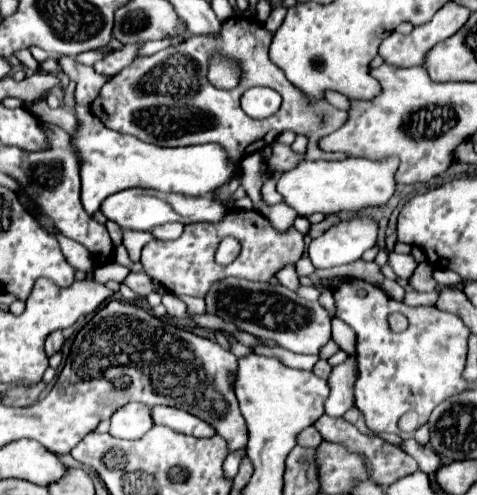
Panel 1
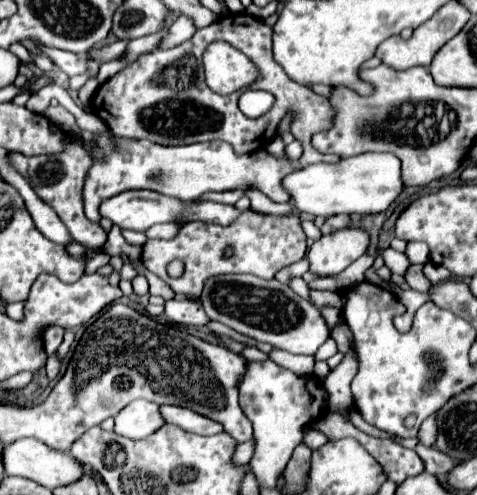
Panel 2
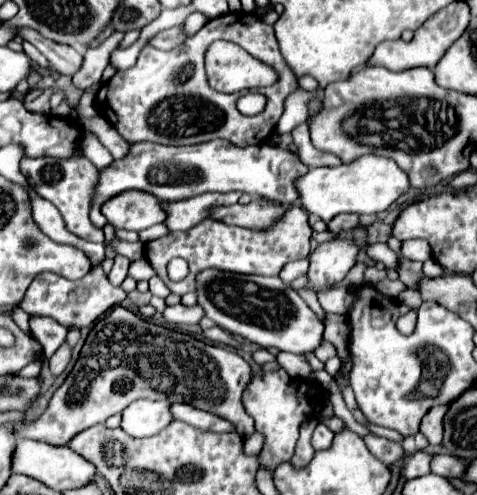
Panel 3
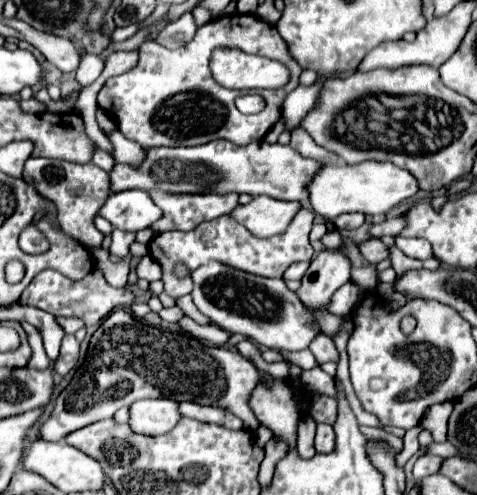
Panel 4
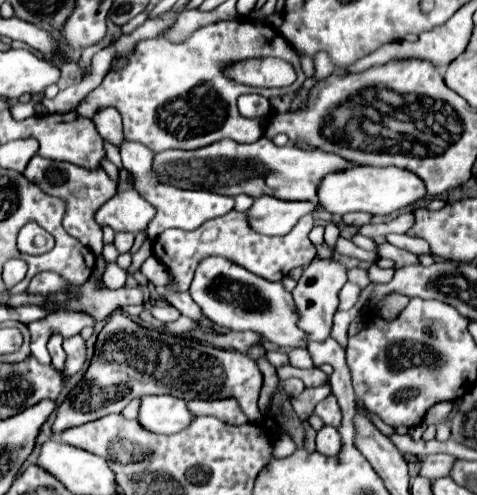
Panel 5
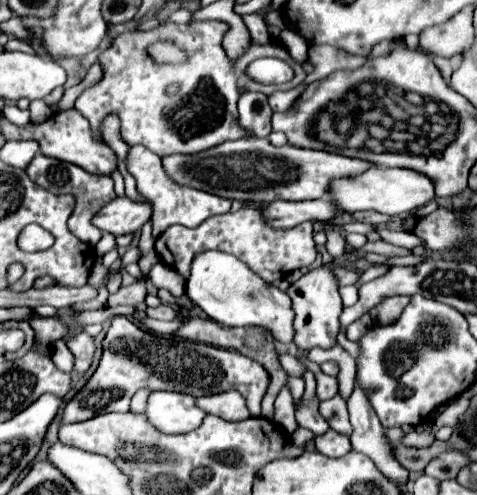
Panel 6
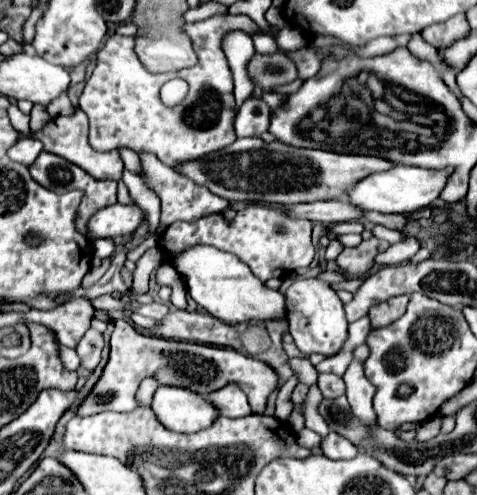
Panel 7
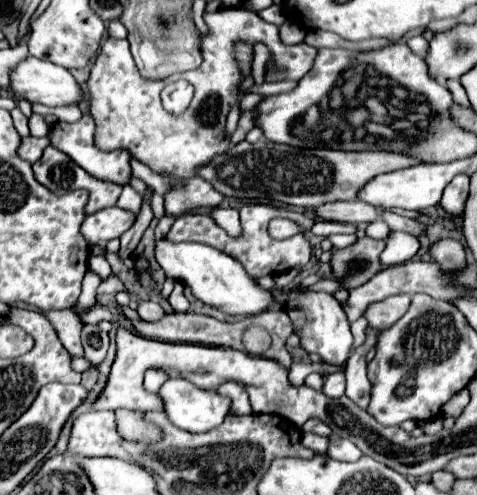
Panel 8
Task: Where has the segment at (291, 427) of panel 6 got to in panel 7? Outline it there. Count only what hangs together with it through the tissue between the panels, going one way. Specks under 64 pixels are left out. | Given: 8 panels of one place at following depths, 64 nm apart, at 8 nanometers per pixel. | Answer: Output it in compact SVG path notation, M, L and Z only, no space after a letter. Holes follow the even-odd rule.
M293 375L280 389L275 402L275 417L282 421L288 421L289 415L293 410L293 404L290 396L298 384L298 378Z

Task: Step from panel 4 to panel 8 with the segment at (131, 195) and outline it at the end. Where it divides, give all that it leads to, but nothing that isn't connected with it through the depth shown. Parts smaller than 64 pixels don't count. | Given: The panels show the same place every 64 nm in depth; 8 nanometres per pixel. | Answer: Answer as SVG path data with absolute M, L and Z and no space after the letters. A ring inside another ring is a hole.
M118 206L104 208L96 214L86 216L82 222L82 236L88 244L102 244L112 238L120 238L132 224L136 222L136 214L130 210L122 210Z

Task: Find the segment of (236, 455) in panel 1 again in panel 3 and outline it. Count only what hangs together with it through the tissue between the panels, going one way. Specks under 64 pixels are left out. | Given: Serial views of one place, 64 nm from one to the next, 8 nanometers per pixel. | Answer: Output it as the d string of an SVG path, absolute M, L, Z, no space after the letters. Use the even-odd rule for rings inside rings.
M255 432L244 441L244 451L248 455L258 454L262 449L264 437L262 434Z

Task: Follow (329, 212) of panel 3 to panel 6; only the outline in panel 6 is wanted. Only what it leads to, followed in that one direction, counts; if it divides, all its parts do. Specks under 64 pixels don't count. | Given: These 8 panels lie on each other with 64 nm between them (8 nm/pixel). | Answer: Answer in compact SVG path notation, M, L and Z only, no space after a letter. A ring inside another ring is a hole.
M370 168L360 176L340 178L332 182L328 188L332 204L340 208L340 212L356 212L356 210L376 210L386 216L410 214L418 206L424 206L428 200L434 198L434 186L426 176L420 176L414 170L406 168Z

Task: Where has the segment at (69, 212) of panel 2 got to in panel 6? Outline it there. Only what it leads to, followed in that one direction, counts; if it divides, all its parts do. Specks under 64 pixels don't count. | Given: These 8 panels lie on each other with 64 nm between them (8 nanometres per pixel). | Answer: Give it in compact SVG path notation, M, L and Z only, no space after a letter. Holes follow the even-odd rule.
M36 154L34 160L30 162L30 168L26 168L28 176L42 188L54 192L54 188L60 188L62 194L72 194L76 204L74 204L74 210L68 218L68 230L74 232L76 238L84 240L86 244L90 244L92 248L100 242L102 234L98 232L96 226L92 226L92 216L104 206L108 204L112 198L116 198L114 194L114 182L110 176L104 176L104 174L90 174L86 170L82 170L80 166L74 166L74 164L68 164L68 162L62 162L62 160L56 160L56 158L48 158L44 154Z

